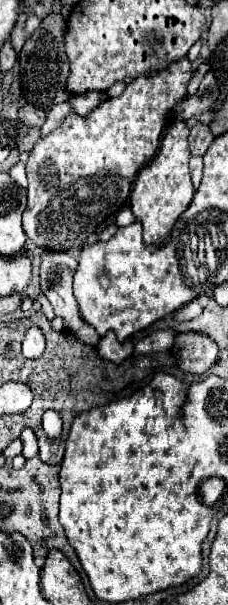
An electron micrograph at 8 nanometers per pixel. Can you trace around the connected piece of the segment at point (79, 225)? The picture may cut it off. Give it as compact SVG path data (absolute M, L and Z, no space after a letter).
M188 57L178 59L156 75L140 75L132 79L118 97L106 99L88 115L70 113L58 129L54 129L46 137L40 137L26 163L30 183L28 209L24 211L26 237L48 251L68 251L74 247L82 247L92 237L96 237L100 231L100 223L104 227L122 211L136 181L136 175L156 155L162 129L172 119L176 103L186 97L186 85L190 77L192 63L188 61Z

